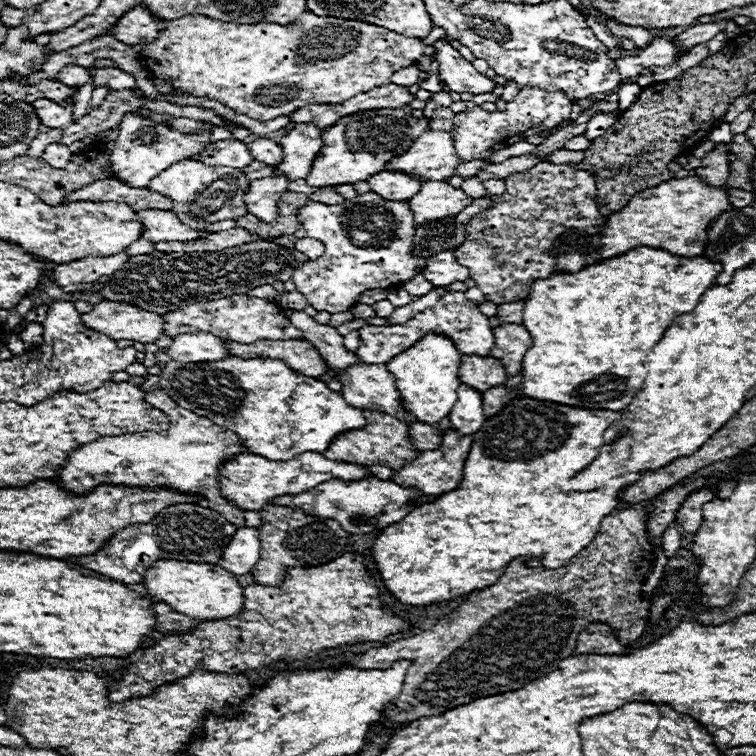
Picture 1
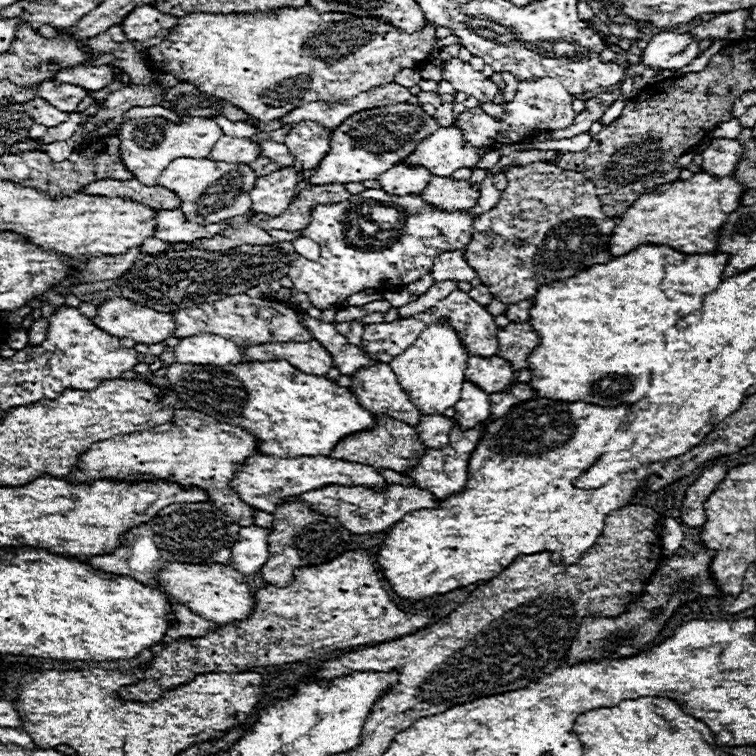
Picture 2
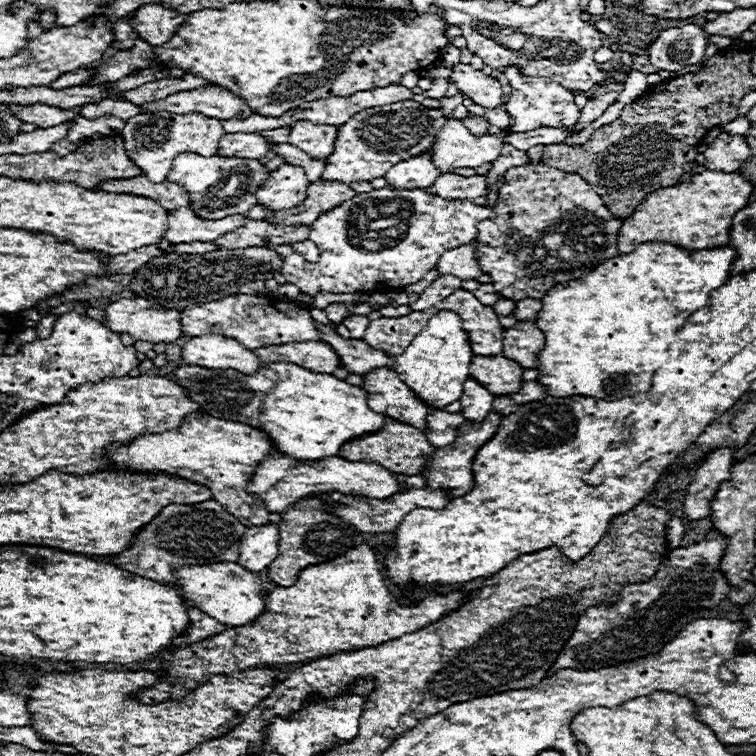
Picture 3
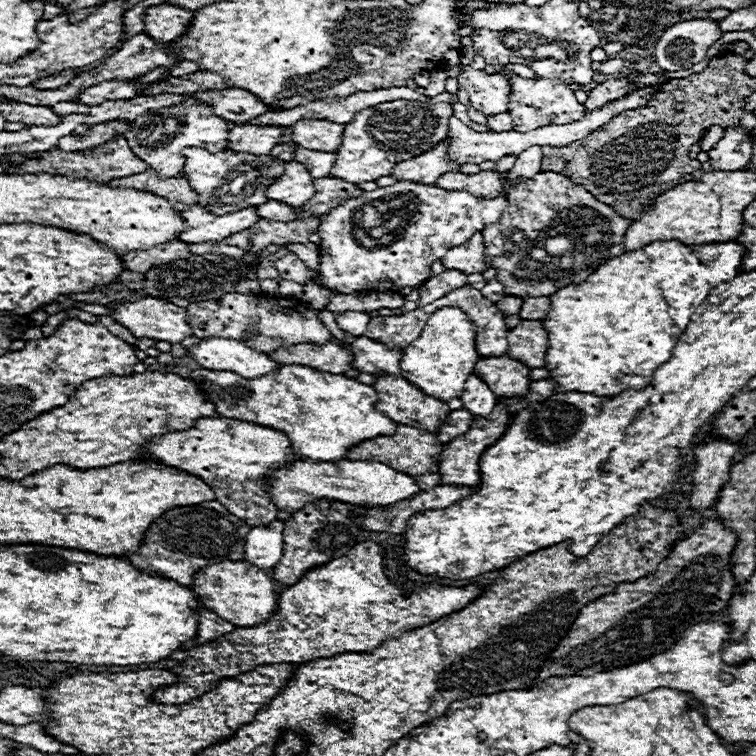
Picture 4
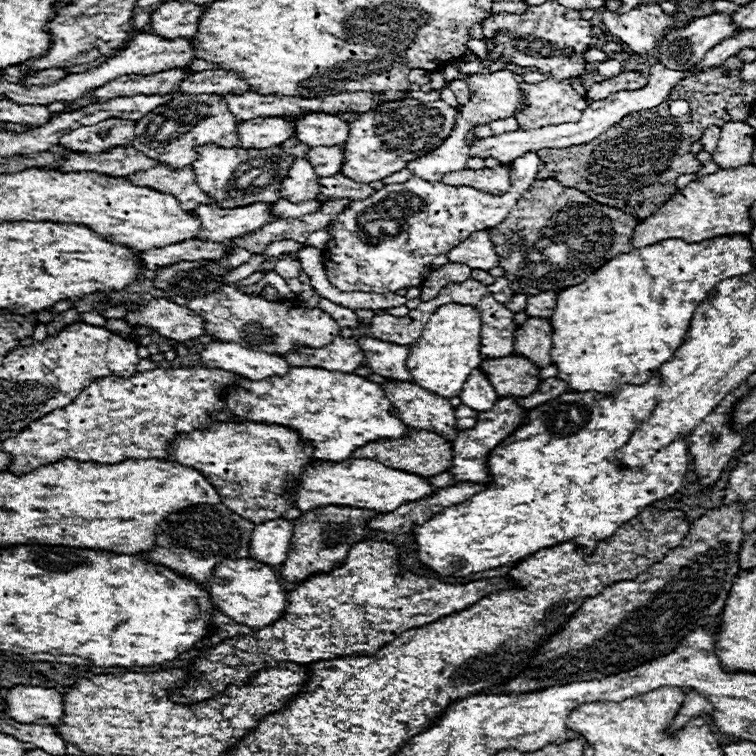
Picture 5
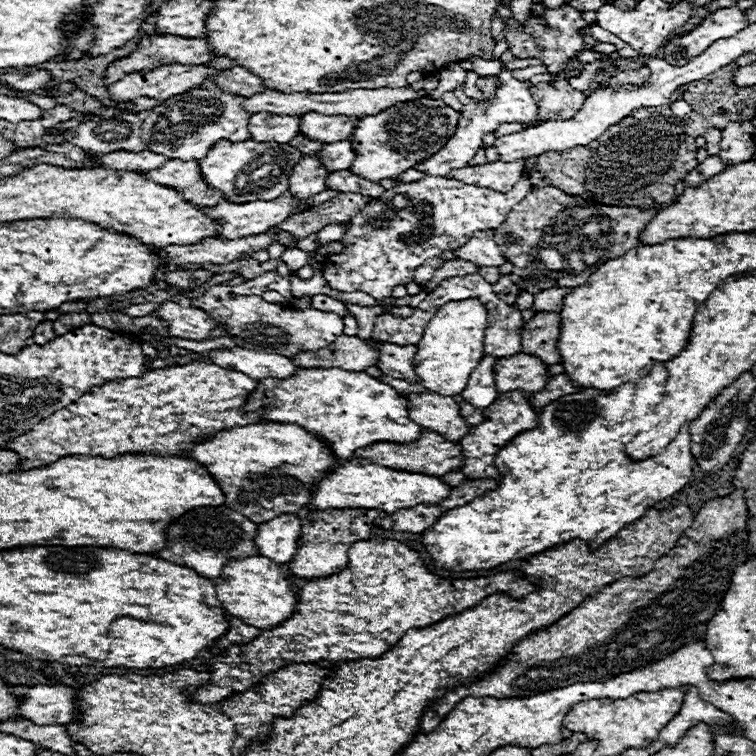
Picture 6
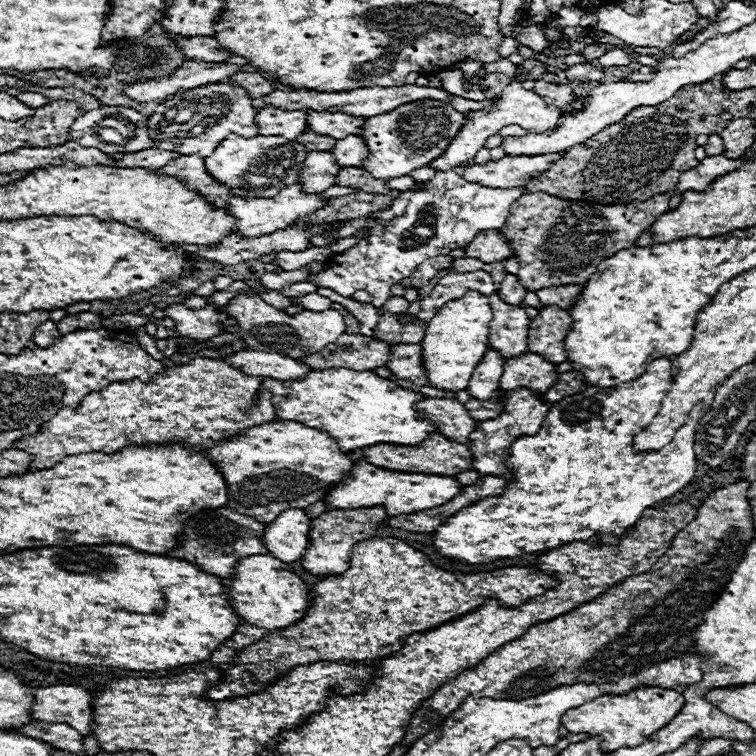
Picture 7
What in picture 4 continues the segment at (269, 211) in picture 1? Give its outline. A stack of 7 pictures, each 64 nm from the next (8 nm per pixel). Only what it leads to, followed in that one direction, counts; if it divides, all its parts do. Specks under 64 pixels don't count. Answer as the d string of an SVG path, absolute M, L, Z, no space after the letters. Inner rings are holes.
M288 162L284 174L278 176L266 190L268 200L276 200L288 206L302 206L314 194L314 184L308 170L298 162Z

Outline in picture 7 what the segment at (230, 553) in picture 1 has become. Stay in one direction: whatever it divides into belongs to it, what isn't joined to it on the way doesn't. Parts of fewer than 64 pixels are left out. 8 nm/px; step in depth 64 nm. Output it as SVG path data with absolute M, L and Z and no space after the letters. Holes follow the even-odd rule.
M286 510L274 522L266 524L262 544L268 554L282 562L296 562L308 546L310 518L304 510Z

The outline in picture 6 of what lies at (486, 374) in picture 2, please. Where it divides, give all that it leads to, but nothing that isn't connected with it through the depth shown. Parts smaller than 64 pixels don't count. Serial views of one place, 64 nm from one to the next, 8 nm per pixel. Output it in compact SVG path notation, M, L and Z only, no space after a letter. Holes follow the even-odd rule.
M526 354L498 358L494 364L494 384L498 394L504 394L506 390L522 390L524 394L534 394L546 386L546 370L546 364Z

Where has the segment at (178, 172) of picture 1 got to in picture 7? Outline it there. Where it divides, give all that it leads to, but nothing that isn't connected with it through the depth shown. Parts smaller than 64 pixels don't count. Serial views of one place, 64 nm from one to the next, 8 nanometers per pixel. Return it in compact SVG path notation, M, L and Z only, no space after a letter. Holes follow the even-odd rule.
M224 138L212 156L204 160L206 172L220 184L224 184L236 198L272 198L284 186L296 182L296 172L302 168L306 148L298 142L286 142L284 138Z

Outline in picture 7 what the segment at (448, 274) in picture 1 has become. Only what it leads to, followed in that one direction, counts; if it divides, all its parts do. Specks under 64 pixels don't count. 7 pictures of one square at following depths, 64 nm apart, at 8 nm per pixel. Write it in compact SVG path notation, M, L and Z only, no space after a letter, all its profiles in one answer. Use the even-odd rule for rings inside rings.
M486 230L478 234L478 238L474 238L474 242L470 242L470 246L464 248L464 252L466 258L478 258L484 264L502 262L512 256L510 248L506 246L506 240L498 230Z

